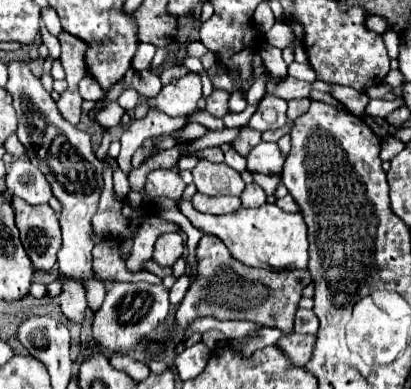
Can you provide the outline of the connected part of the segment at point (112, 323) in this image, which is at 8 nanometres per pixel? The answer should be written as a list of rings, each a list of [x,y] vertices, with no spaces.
[[[114,283],[114,287],[106,293],[102,307],[94,315],[92,323],[92,339],[106,353],[130,353],[142,337],[150,335],[168,315],[168,291],[164,285],[150,283]]]

